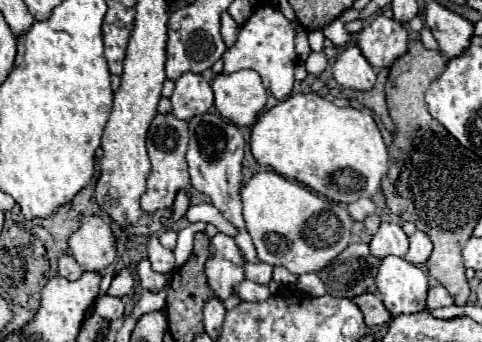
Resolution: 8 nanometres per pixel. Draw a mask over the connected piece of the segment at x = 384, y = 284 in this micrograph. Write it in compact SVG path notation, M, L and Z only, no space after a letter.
M400 256L382 258L376 274L376 286L392 316L426 310L428 278L418 266Z

